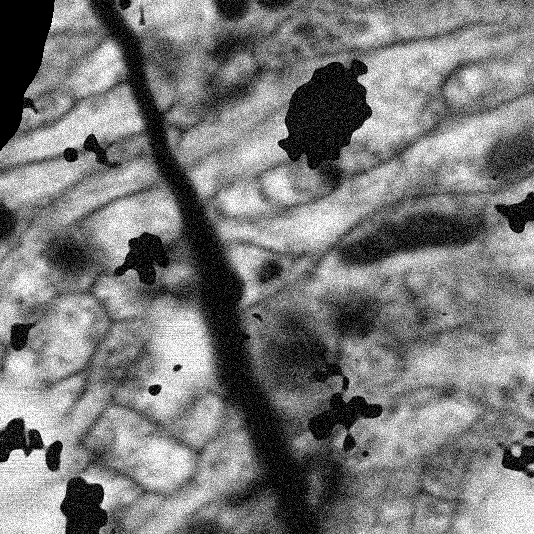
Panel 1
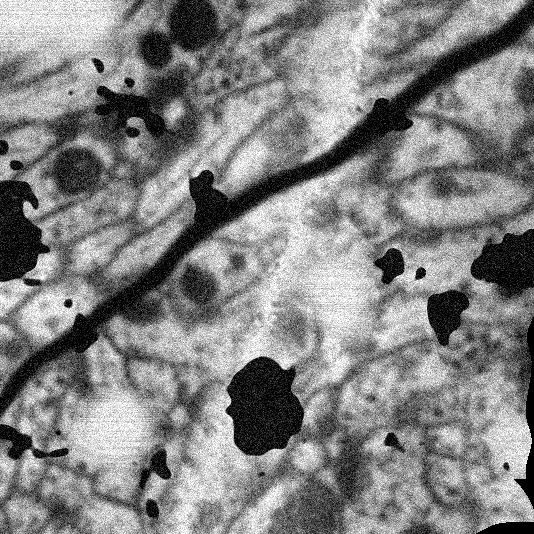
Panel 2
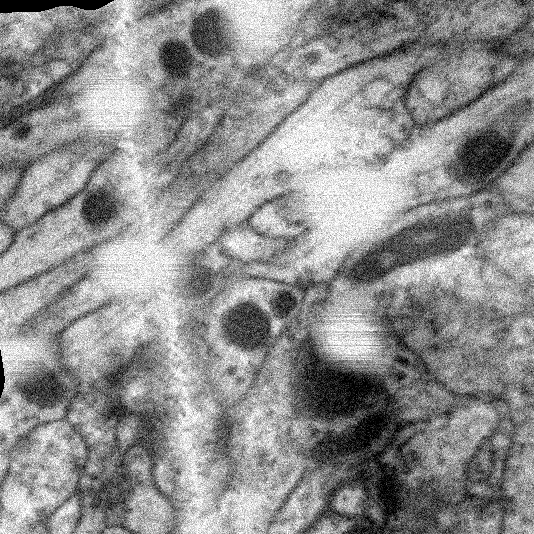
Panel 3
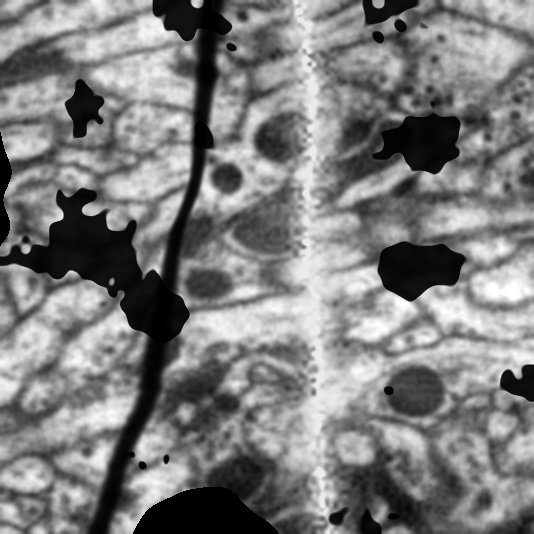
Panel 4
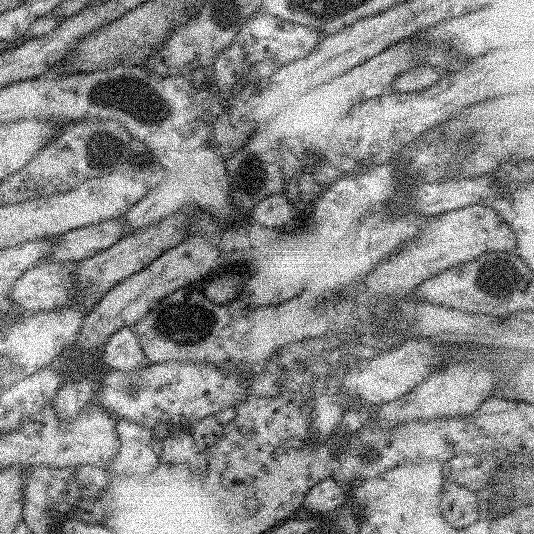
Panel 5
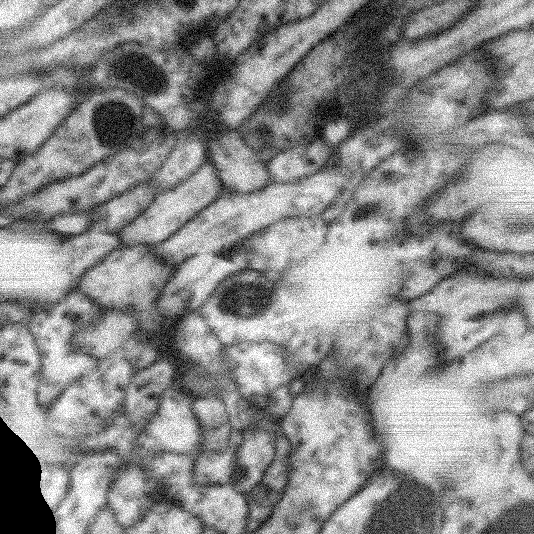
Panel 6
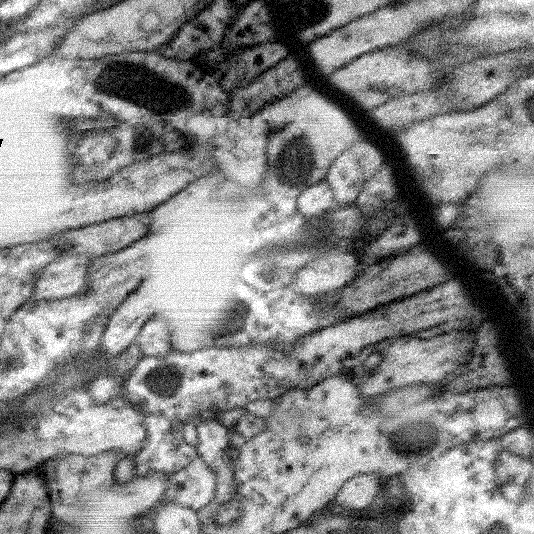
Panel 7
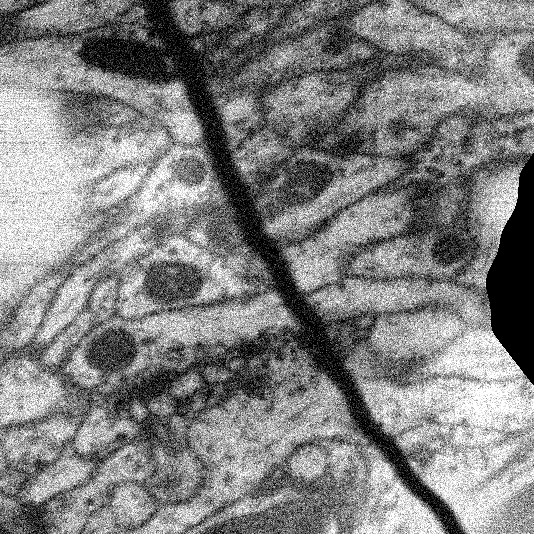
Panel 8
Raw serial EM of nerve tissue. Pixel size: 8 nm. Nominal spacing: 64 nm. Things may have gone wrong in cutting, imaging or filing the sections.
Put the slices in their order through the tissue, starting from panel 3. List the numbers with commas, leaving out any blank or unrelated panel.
3, 1, 2, 6, 5, 7, 8, 4

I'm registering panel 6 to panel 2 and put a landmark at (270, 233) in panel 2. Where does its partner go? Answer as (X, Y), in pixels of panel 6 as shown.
(329, 205)

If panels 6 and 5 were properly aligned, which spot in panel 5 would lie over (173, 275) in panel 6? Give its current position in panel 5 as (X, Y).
(111, 290)

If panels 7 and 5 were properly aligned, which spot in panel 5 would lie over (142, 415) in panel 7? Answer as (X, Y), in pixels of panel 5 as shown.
(110, 424)

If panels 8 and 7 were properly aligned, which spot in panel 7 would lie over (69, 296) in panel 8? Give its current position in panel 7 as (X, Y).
(123, 325)

